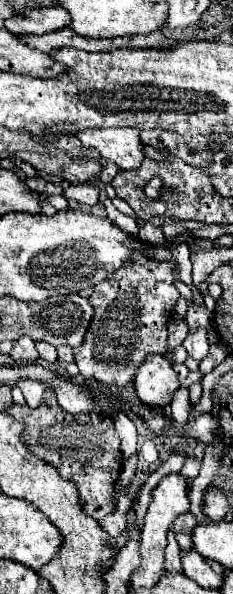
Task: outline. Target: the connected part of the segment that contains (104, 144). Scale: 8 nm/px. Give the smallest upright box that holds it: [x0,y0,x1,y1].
[75,129,143,171]

